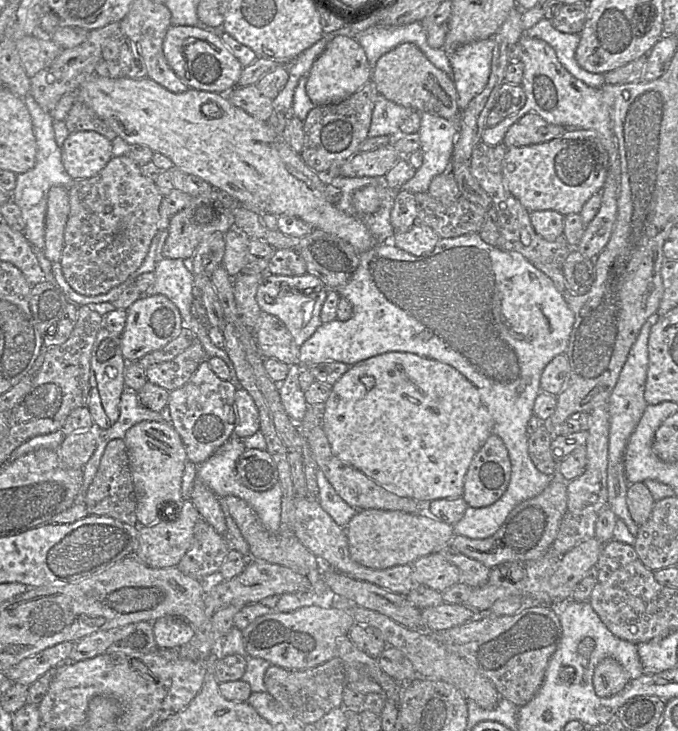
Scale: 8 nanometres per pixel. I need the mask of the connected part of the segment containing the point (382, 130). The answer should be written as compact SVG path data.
M379 94L372 112L368 137L396 137L400 134L402 122L412 113L413 109L396 104Z

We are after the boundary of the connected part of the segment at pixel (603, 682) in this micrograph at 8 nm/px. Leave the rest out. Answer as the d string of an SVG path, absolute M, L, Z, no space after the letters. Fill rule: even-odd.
M611 657L599 662L592 679L594 691L601 698L611 697L620 692L629 680L630 676L623 666Z

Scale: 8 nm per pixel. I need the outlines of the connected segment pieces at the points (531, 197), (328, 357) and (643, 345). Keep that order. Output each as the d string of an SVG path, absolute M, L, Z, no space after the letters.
M566 128L565 132L549 141L526 146L507 147L502 174L508 190L529 211L555 210L563 216L580 213L586 201L602 191L609 168L609 155L595 130Z
M471 232L471 233L467 233L467 234L463 234L457 237L453 237L453 238L440 238L440 240L438 241L437 245L434 247L434 249L432 251L430 251L429 253L425 253L421 256L415 256L412 255L408 252L405 252L404 250L398 248L397 246L395 246L392 241L388 241L388 242L384 242L384 243L378 243L376 244L374 247L372 247L371 249L359 254L359 265L357 267L357 269L355 270L355 272L353 273L352 277L350 278L349 282L338 288L338 289L331 289L331 290L338 290L339 294L341 295L341 297L346 298L352 305L353 308L353 315L352 317L347 320L347 321L340 321L338 319L335 319L329 323L325 323L325 324L321 324L318 329L313 333L313 335L307 339L304 344L300 347L299 350L299 355L298 355L298 363L293 364L293 365L288 365L289 366L289 373L286 377L286 379L283 382L275 382L278 384L278 390L279 390L279 394L280 394L280 398L282 401L282 404L284 406L284 409L286 411L286 413L288 414L288 416L295 422L295 423L300 423L302 421L302 419L305 416L305 413L308 409L308 404L305 400L305 393L304 391L300 388L299 385L299 374L302 370L302 368L304 367L310 367L314 364L320 363L320 362L324 362L324 361L337 361L337 362L343 362L345 364L348 364L349 366L352 366L358 362L361 362L363 360L366 360L368 358L383 354L383 353L387 353L387 352L410 352L410 353L414 353L417 354L421 357L425 357L425 358L430 358L430 359L434 359L437 361L440 361L442 363L448 364L452 367L454 367L456 370L458 370L465 378L467 378L468 381L470 381L478 390L479 395L480 395L480 399L481 402L483 403L483 405L487 408L489 414L492 417L492 432L493 434L496 434L497 436L499 436L503 443L505 444L507 450L508 450L508 455L509 455L509 459L510 459L510 463L511 463L511 474L510 474L510 482L508 484L508 487L506 489L506 491L504 492L504 494L500 497L500 499L498 499L495 503L491 504L490 506L487 507L481 507L481 508L473 508L473 507L467 507L463 518L457 522L456 524L453 525L453 532L455 535L462 535L471 539L485 539L488 537L491 537L493 534L495 534L498 529L502 526L502 524L505 522L507 516L509 515L509 513L520 503L522 503L525 500L528 500L530 498L533 498L537 495L539 495L552 481L553 475L547 475L547 474L543 474L542 472L540 472L536 466L534 465L534 463L532 462L530 456L529 456L529 452L528 452L528 434L526 431L526 426L528 424L528 421L530 420L531 416L534 414L533 412L533 407L534 407L534 402L536 397L538 396L538 394L541 392L541 388L540 388L540 378L542 375L542 372L544 370L544 368L546 367L546 365L557 355L565 353L568 343L569 343L569 338L570 338L570 334L573 328L573 324L575 321L575 316L573 311L570 309L570 307L568 306L567 302L565 301L565 299L563 298L563 296L561 295L561 293L556 289L553 281L551 280L550 277L548 277L543 271L541 271L540 269L538 269L533 263L531 263L529 260L527 260L524 256L522 256L520 253L518 252L511 252L511 251L506 251L503 250L499 247L496 246L491 246L490 244L486 243L479 235L479 233L476 232Z
M648 319L640 329L639 335L631 347L627 360L618 377L618 381L608 399L610 428L608 443L607 493L608 505L618 519L623 520L633 536L639 526L632 519L627 506L627 492L631 484L625 477L624 456L628 440L636 428L647 406L644 399L645 384L648 371L648 339L654 319Z

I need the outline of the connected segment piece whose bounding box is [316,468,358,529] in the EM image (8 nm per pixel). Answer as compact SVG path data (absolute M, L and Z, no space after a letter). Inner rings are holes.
M319 468L316 472L316 478L319 489L318 501L321 507L339 527L346 529L358 510L347 504L336 493L333 486Z

